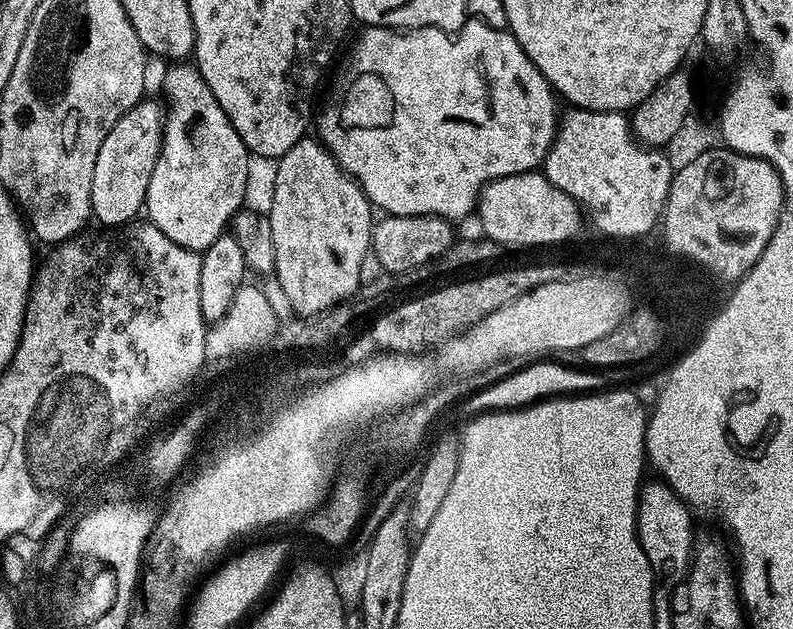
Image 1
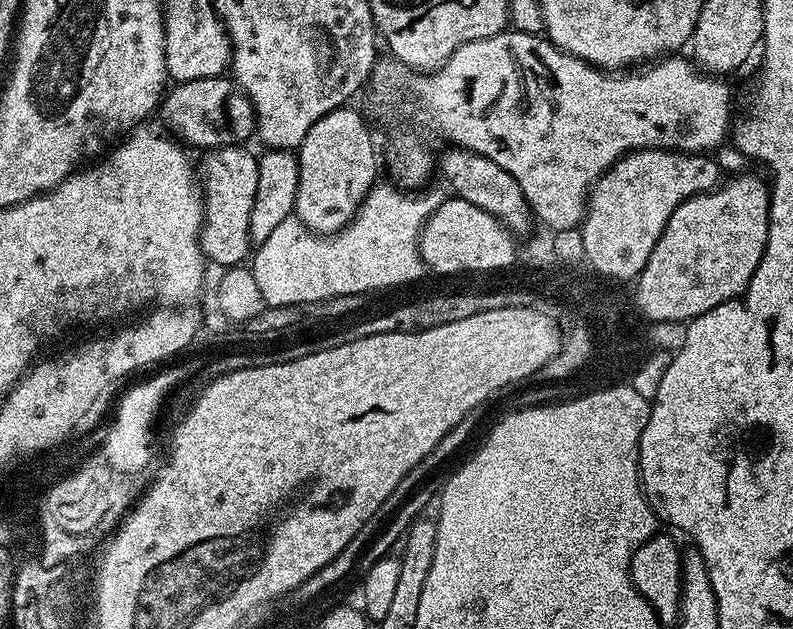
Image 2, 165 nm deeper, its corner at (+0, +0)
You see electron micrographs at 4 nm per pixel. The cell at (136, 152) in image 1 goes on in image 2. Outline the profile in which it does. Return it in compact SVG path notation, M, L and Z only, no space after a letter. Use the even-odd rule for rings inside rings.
M227 75L198 78L185 84L177 83L163 97L158 116L164 119L163 127L169 133L177 137L184 136L180 138L185 145L193 144L196 148L204 148L203 150L243 145L248 142L244 140L253 139L256 130L256 112L248 101L248 95Z

